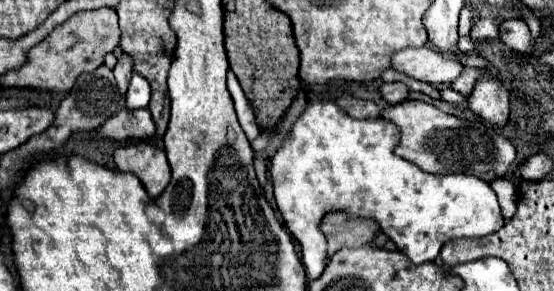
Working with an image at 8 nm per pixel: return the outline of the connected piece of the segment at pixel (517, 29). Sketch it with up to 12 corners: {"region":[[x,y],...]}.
{"region":[[504,20],[500,40],[530,56],[534,38],[524,20]]}

